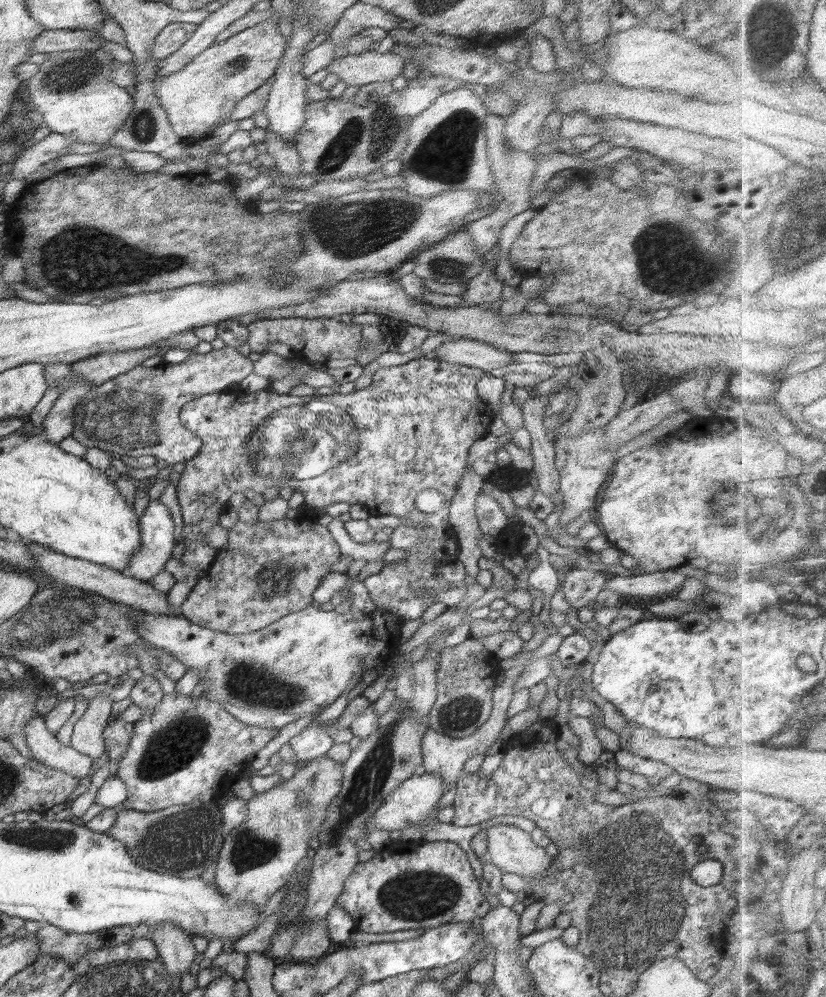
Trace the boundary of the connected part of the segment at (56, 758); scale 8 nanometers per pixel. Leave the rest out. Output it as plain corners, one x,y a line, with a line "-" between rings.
34,716
24,727
26,745
36,761
71,776
88,776
94,760
79,754
71,746
64,746
49,732
44,716

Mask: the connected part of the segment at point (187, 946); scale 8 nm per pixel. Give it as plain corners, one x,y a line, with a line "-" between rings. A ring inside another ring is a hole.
158,924
152,926
148,937
154,941
162,965
170,975
184,974
196,958
193,937
174,924

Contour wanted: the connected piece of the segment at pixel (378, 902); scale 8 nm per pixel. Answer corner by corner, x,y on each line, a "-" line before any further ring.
398,839
378,851
370,860
358,862
354,871
344,881
344,888
336,904
339,903
355,922
355,931
380,934
437,926
462,921
478,921
491,907
486,896
480,891
480,883
468,861
466,849
451,841
402,841

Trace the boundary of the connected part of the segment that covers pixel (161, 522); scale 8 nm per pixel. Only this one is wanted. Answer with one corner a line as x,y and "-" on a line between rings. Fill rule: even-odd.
160,499
150,501
139,520
140,550
128,562
126,574
149,582
165,570
174,548
174,520

